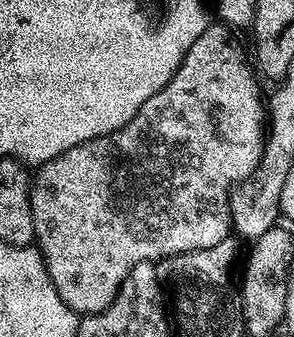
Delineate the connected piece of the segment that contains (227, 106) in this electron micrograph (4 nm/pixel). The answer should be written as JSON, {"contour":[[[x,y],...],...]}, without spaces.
{"contour":[[[220,21],[210,22],[209,27],[203,29],[199,37],[195,37],[191,49],[187,49],[185,60],[181,62],[169,84],[159,93],[155,93],[155,97],[143,101],[139,113],[135,113],[132,121],[103,137],[95,137],[83,145],[75,145],[67,149],[67,153],[59,153],[59,157],[36,168],[34,175],[37,176],[29,187],[31,217],[35,221],[35,246],[45,259],[45,268],[59,297],[71,310],[76,311],[78,316],[99,315],[108,309],[113,298],[117,296],[118,289],[135,265],[166,259],[172,255],[182,255],[188,251],[211,249],[211,245],[219,245],[219,241],[230,238],[230,196],[235,190],[235,185],[244,183],[251,177],[251,173],[255,173],[263,157],[267,138],[267,103],[264,98],[261,100],[261,87],[257,84],[259,75],[251,62],[250,52],[247,47],[245,52],[245,47],[237,40],[237,35],[238,32],[234,28]]]}

